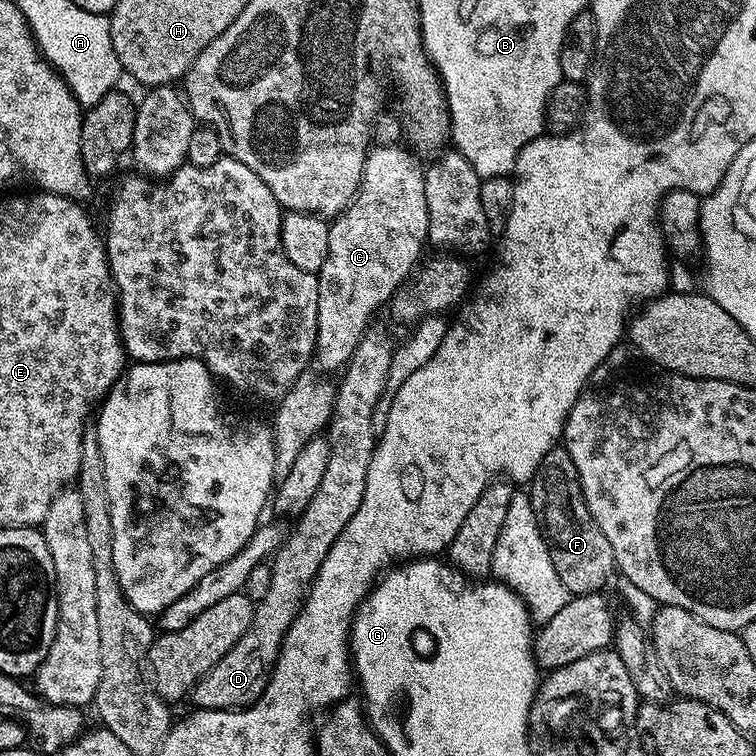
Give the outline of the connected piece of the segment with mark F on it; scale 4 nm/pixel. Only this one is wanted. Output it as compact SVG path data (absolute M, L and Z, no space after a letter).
M557 446L542 458L535 476L530 481L530 495L534 514L540 523L540 533L550 550L550 558L558 570L558 578L566 582L569 593L585 596L600 592L603 584L617 571L616 555L610 550L606 534L598 530L584 501L584 491L574 466L574 458L562 446Z

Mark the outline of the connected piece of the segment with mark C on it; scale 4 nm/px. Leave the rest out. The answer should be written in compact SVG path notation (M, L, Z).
M380 144L364 159L360 189L348 207L329 223L330 250L318 273L318 326L316 327L315 367L332 372L343 369L354 354L358 342L369 331L372 315L391 301L401 284L416 271L421 263L420 251L428 244L428 211L426 186L421 161L407 147Z

